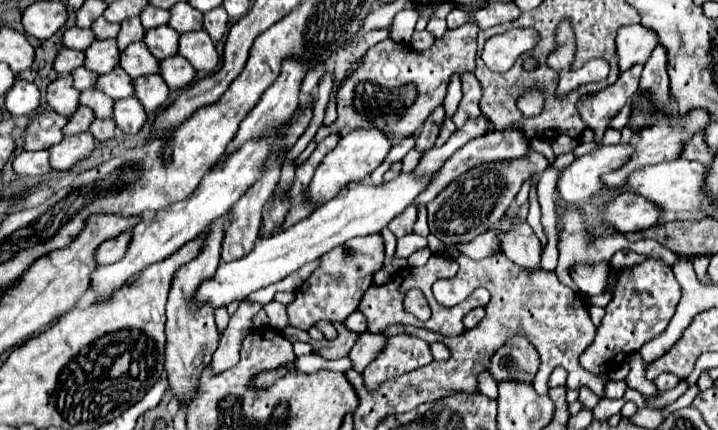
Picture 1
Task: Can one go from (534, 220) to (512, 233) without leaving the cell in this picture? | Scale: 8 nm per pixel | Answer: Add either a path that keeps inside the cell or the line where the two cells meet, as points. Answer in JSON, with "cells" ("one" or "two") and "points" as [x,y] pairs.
{"cells":"two","points":[[525,221],[528,222],[528,224],[531,226],[532,230],[539,238],[541,245],[544,249]]}

